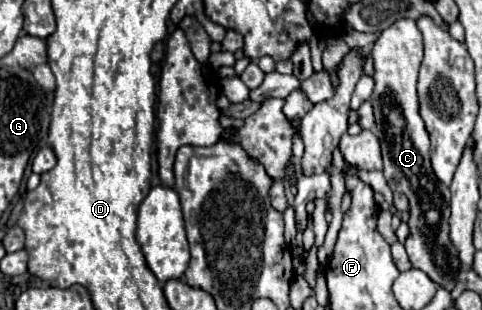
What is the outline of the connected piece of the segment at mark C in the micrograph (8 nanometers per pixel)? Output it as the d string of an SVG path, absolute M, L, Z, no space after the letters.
M400 19L372 47L374 57L374 119L376 137L382 145L384 177L392 191L400 191L410 201L410 235L406 251L412 267L422 269L438 287L452 291L458 281L460 263L454 243L450 243L450 189L438 181L430 165L430 135L418 111L418 71L422 65L422 33L412 19Z

